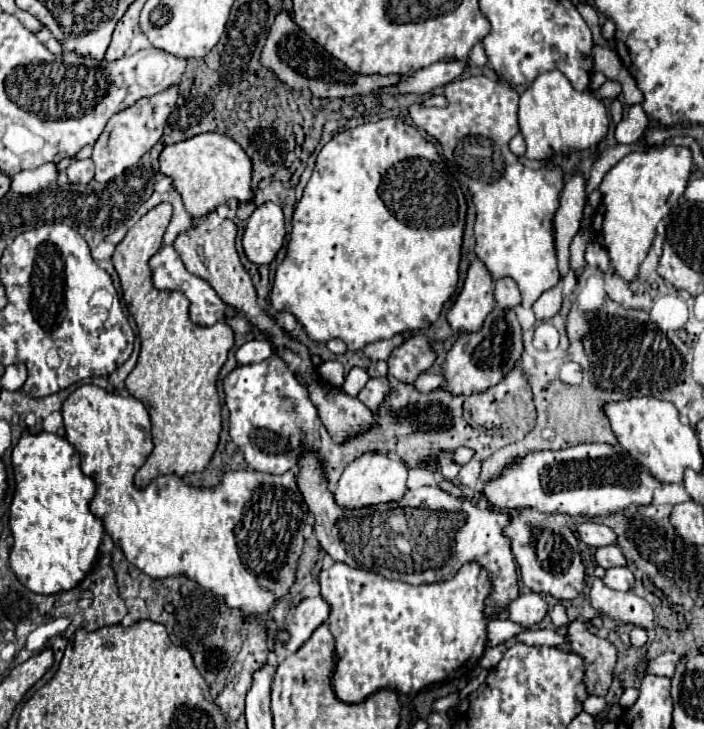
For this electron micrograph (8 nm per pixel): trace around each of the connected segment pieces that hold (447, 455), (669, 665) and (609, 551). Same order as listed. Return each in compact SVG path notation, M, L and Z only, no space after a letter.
M453 450L439 452L439 456L441 456L439 470L441 470L443 478L447 478L447 480L455 480L455 478L457 478L457 474L459 474L459 470L461 470L461 466L453 460Z
M665 652L665 654L661 654L661 656L657 656L655 660L649 662L647 672L657 674L657 676L669 676L671 678L675 674L675 666L677 666L679 660L681 660L681 656L673 654L673 652Z
M603 546L603 548L599 548L597 554L595 554L595 560L605 570L613 568L613 566L625 566L627 564L625 556L621 554L621 550L617 546Z

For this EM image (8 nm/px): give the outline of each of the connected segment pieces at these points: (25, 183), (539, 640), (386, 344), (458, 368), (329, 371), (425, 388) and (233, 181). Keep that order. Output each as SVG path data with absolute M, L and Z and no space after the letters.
M49 162L33 170L21 170L11 176L11 190L17 194L35 194L41 188L49 186L53 180L57 180L57 176L59 170L55 162Z
M535 628L535 630L523 630L515 636L517 642L523 642L527 646L561 646L563 644L563 636L555 630L541 630L541 628Z
M397 334L397 336L389 338L389 340L379 340L379 342L367 344L367 346L363 348L363 354L365 354L367 358L371 358L373 362L377 362L377 360L387 360L387 358L391 356L391 352L393 352L401 342L403 342L403 336Z
M493 308L489 318L485 320L485 326L479 332L459 336L453 348L447 352L447 358L443 362L443 390L463 396L487 392L491 386L499 384L507 376L507 372L511 372L513 362L519 362L521 354L523 338L515 310Z
M337 360L323 362L317 370L329 384L341 388L341 384L343 384L343 366L341 366L341 362L337 362Z
M423 372L423 374L417 376L417 380L415 380L413 386L415 386L419 392L431 392L433 388L439 388L439 386L441 386L441 376Z
M217 132L197 134L177 144L169 144L159 154L159 170L161 174L173 180L173 188L181 194L185 202L185 210L197 220L215 210L219 204L227 204L233 198L237 202L249 202L253 198L251 190L251 166L249 156L233 142Z

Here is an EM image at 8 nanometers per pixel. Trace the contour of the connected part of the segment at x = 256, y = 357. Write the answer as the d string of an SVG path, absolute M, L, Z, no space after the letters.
M249 340L237 350L237 362L249 364L249 362L261 362L273 354L273 348L267 340Z

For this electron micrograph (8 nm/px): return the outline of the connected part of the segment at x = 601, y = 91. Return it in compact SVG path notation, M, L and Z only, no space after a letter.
M607 80L603 86L599 86L597 90L593 90L593 96L599 98L599 100L603 100L603 98L613 100L613 98L617 98L619 94L621 94L621 84L617 84L617 82L613 82L613 80Z

